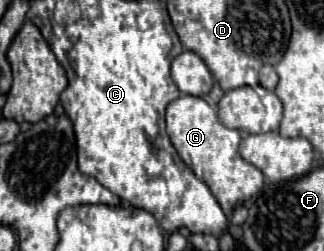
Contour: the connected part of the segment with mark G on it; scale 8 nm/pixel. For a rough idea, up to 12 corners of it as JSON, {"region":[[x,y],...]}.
{"region":[[202,97],[166,109],[180,159],[230,217],[259,193],[260,169],[238,155],[240,131]]}

